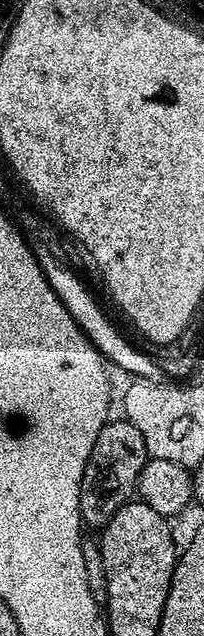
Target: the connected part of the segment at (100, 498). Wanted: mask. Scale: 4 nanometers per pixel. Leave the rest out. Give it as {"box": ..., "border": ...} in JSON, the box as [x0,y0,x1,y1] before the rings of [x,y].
{"box":[80,417,150,529],"border":[[[123,417],[109,418],[90,449],[84,476],[80,482],[80,517],[85,524],[102,529],[137,494],[136,482],[150,456],[142,433],[134,429],[130,420]]]}

